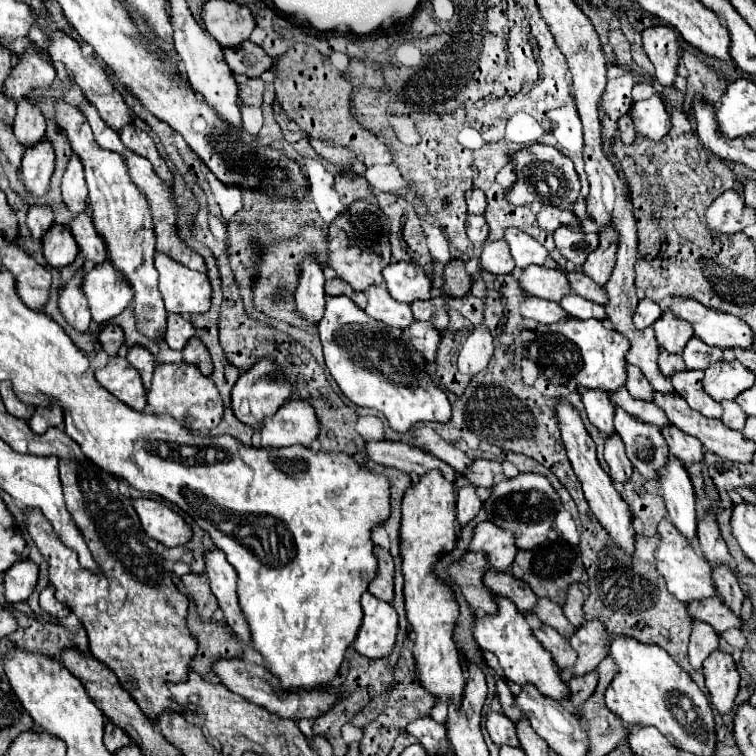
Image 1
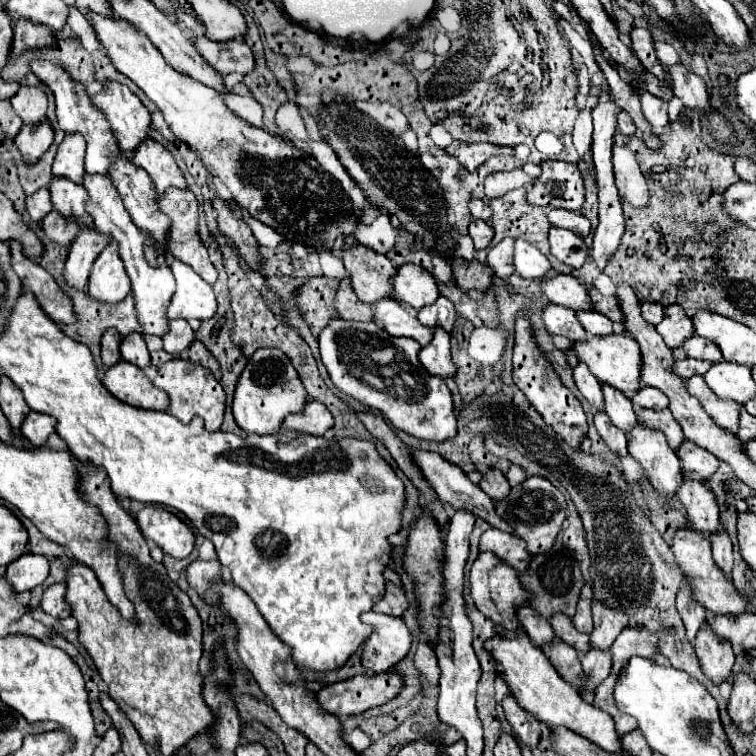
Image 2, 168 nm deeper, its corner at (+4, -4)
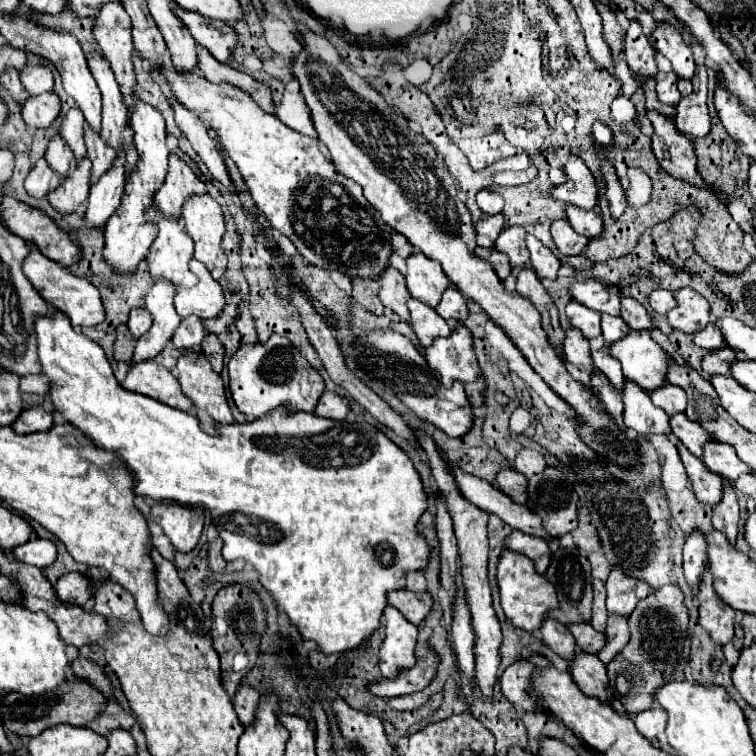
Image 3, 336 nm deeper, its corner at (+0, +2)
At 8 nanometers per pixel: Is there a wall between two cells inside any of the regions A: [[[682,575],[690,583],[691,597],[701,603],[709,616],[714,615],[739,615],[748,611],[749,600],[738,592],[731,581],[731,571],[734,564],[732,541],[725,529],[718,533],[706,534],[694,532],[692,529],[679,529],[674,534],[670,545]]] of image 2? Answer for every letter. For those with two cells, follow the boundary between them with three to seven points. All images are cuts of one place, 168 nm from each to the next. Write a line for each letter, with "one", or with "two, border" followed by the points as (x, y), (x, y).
A: two, border (708, 536), (711, 545), (711, 557), (714, 563), (730, 579)

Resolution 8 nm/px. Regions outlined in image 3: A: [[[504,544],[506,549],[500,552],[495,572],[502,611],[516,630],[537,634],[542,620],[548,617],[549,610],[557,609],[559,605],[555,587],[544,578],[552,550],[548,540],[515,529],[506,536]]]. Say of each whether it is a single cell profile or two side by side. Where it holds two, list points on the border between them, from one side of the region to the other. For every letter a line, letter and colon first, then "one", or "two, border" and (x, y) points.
A: two, border (506, 549), (513, 549), (526, 555), (533, 562), (534, 569), (543, 575)

